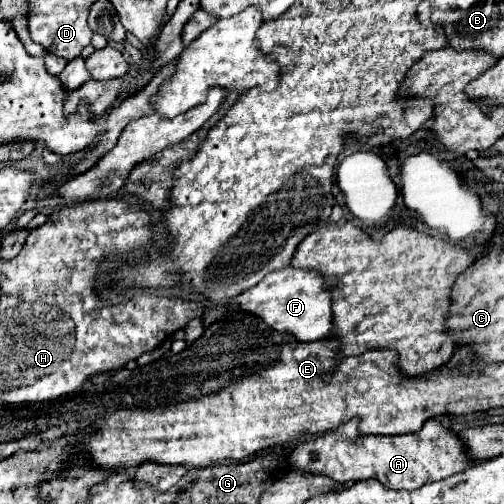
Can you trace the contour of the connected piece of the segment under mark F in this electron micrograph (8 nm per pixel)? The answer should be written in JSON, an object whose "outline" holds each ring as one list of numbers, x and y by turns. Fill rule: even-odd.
{"outline":[[287,265,285,269,265,275,263,281,259,281,255,287,233,297,227,309,241,307,247,313,261,317,271,329,293,333,297,341,317,341,333,331,331,303,333,303,333,289,329,289,329,283,321,273,317,273,315,269,299,269]]}

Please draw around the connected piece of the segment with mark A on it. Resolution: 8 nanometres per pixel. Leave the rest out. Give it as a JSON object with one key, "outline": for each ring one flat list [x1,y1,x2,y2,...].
{"outline":[[357,417,333,433,323,433,313,441,299,443,291,453,291,465,295,469,325,473,339,483,377,479,389,489,407,489,413,491,429,481,439,481,451,473,463,471,471,461,461,457,461,441,457,435,445,429,437,419,425,421,421,431,403,433,403,435,361,435]]}

